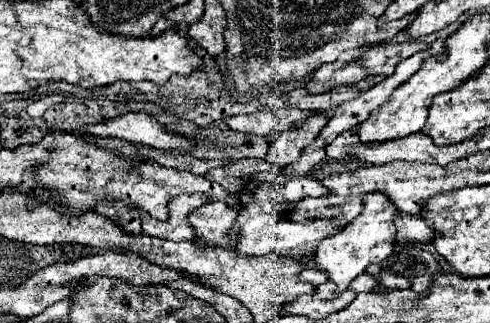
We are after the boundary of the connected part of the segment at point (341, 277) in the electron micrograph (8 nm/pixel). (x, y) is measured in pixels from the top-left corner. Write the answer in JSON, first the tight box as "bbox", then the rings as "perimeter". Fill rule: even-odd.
{"bbox":[315,193,395,293],"perimeter":[[[367,193],[363,201],[363,211],[355,217],[355,221],[347,223],[335,237],[323,239],[317,247],[315,263],[329,275],[329,281],[337,283],[339,293],[345,291],[349,283],[357,275],[361,275],[369,263],[379,263],[389,257],[395,245],[395,205],[391,205],[391,201],[387,201],[387,197],[383,197],[381,193]]]}

